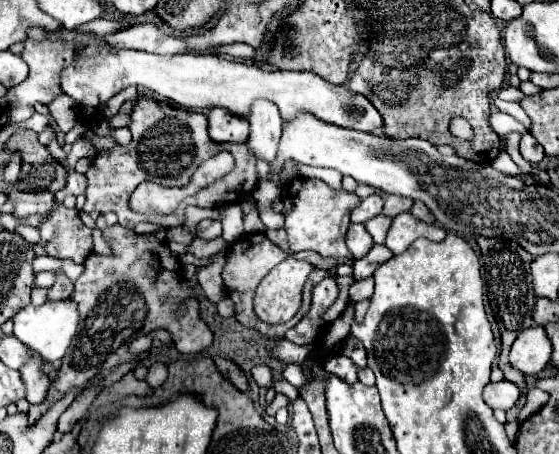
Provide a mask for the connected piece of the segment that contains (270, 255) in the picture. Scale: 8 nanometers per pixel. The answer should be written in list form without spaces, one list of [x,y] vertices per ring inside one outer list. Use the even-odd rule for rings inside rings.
[[[245,234],[237,242],[233,242],[231,252],[229,252],[229,256],[225,260],[225,266],[223,266],[223,280],[225,280],[225,286],[227,286],[227,292],[229,292],[231,300],[235,302],[235,318],[237,318],[237,322],[241,322],[243,326],[257,328],[267,338],[281,336],[299,322],[299,318],[293,318],[293,320],[289,320],[285,324],[265,328],[265,324],[257,318],[257,314],[253,310],[253,298],[255,298],[255,290],[257,290],[259,282],[283,260],[285,260],[285,252],[279,246],[275,246],[265,234]]]

